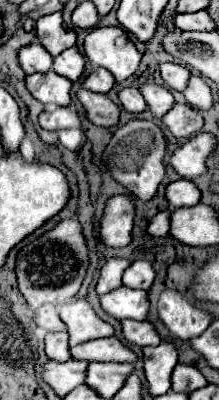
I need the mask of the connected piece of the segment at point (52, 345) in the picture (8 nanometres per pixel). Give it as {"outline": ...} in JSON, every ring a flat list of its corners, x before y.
{"outline":[[50,332,50,334,46,334,46,354,48,354,50,360,56,360,56,362,70,360,68,332]]}

